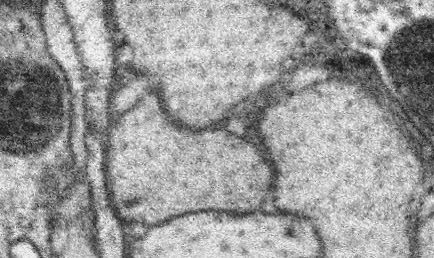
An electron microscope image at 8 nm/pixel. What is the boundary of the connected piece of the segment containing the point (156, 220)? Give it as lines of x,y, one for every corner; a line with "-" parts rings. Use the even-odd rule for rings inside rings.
148,91
130,111
119,115
116,125
112,123
106,129
110,137
105,139
108,141
106,189
120,221
159,225
170,217
208,209
236,215
258,211
274,177
272,167
264,161
260,151
246,139
232,137
226,129
204,129
200,131
200,139
176,139
178,135
186,135
186,131
168,123
160,101
158,95
-
178,157
186,161
178,161
-
136,195
144,201
130,201

